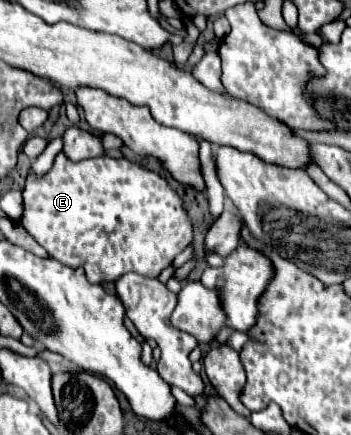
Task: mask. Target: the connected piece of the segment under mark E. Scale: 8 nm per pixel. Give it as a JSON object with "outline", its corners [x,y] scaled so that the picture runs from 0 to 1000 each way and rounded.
{"outline":[[[171,347],[137,398],[80,398],[63,457],[68,485],[57,517],[137,577],[142,591],[177,600],[182,609],[239,614],[245,637],[262,651],[313,651],[365,623],[450,641],[450,632],[490,609],[496,591],[547,559],[553,540],[553,517],[524,480],[519,453],[467,407],[365,366],[274,361],[205,370]]]}

